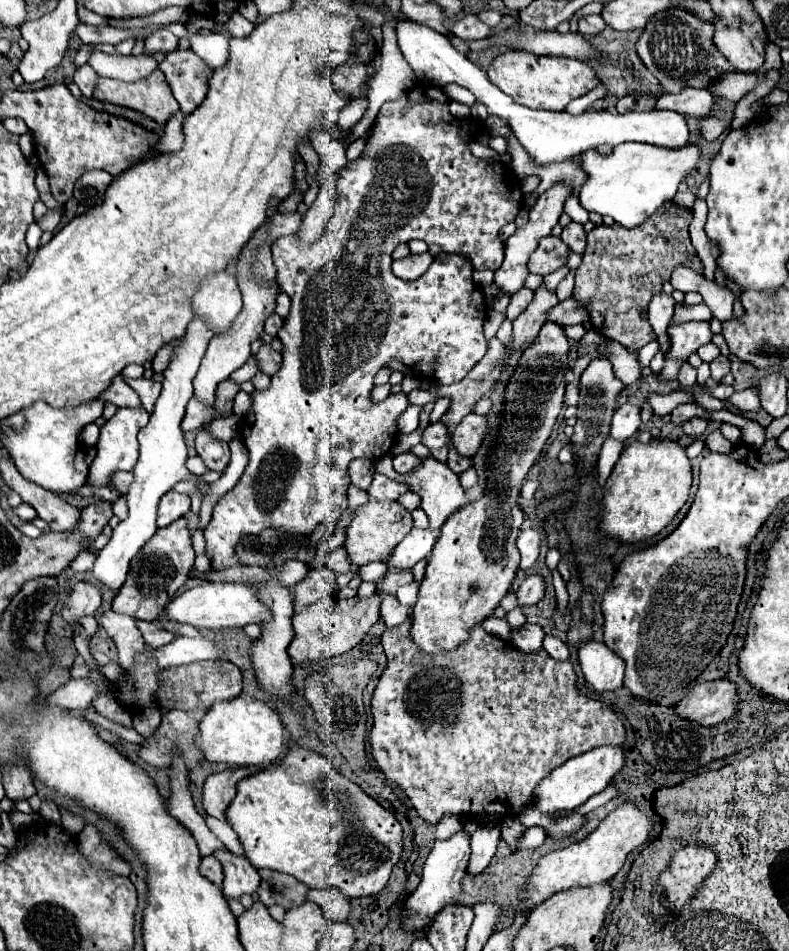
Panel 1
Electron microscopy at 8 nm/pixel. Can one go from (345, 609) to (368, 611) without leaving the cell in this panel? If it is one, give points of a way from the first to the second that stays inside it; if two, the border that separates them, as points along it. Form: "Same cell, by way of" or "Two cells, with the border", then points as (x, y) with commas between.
Same cell, by way of (358, 609), (372, 603)

